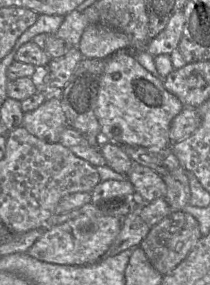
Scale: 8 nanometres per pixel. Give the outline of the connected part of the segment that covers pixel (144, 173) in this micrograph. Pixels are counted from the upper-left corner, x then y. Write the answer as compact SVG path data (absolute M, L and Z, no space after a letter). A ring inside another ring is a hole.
M134 163L126 175L132 183L136 197L143 203L164 198L166 184L162 177L147 166Z

